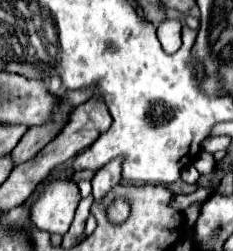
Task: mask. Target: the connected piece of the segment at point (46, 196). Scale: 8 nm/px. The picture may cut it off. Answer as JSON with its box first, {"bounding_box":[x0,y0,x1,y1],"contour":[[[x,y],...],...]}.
{"bounding_box":[30,179,80,235],"contour":[[[50,179],[30,207],[30,221],[48,233],[64,235],[80,203],[80,189],[72,179]]]}

